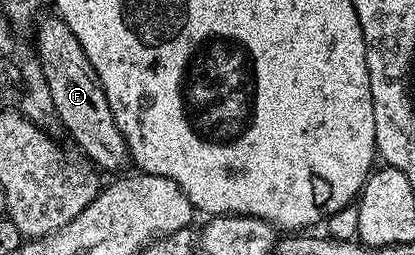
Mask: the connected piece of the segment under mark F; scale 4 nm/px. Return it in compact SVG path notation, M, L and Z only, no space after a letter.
M42 17L36 23L38 26L35 53L41 62L47 88L51 88L56 121L65 125L66 132L73 137L74 142L83 150L81 152L84 157L92 162L98 171L124 171L124 166L128 167L131 162L127 140L119 132L119 124L115 124L115 116L111 112L111 104L107 104L103 84L91 60L87 60L87 52L83 52L83 44L79 44L75 32L67 28L61 17L52 17Z

